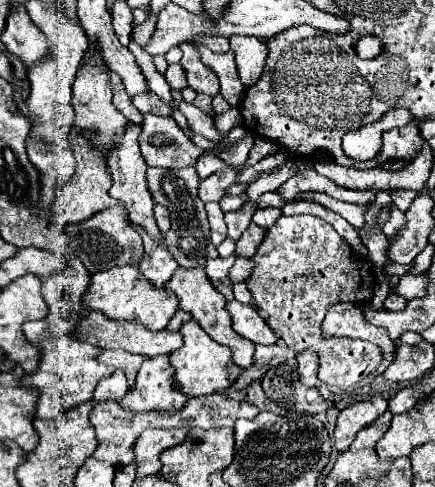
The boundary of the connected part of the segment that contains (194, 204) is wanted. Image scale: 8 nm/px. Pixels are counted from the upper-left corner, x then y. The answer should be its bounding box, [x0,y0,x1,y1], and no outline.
[148,167,218,269]

